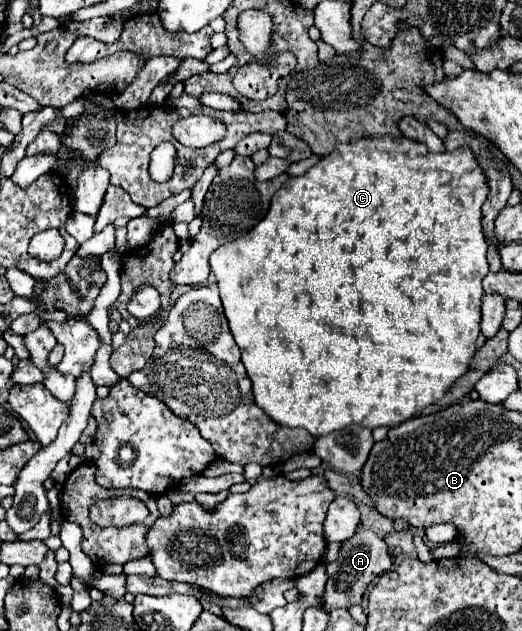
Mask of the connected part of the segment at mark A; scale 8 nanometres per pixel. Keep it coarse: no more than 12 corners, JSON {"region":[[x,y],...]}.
{"region":[[358,530],[326,562],[324,610],[362,602],[392,568],[386,542]]}

